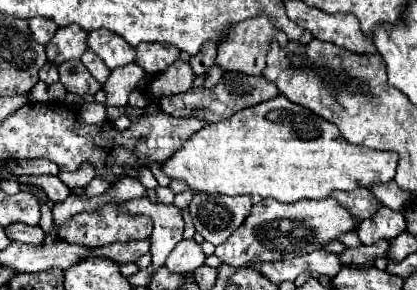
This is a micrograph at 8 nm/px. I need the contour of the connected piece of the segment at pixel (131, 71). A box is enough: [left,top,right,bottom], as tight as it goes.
[104,64,146,106]

